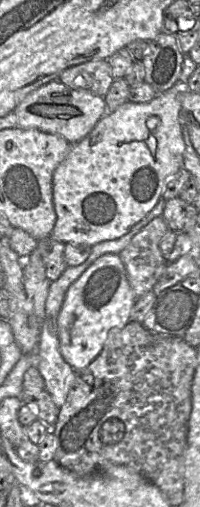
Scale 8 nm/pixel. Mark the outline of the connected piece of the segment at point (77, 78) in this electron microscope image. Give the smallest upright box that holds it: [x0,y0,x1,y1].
[58,59,115,97]

